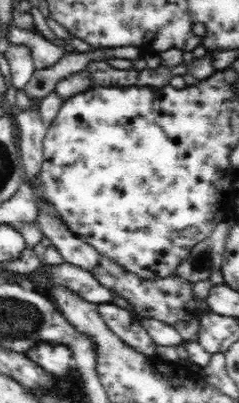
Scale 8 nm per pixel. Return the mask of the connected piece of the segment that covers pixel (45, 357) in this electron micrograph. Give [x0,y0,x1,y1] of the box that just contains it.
[26,343,75,377]

